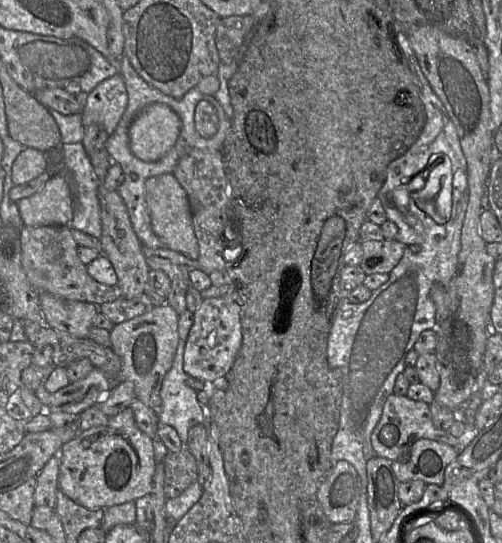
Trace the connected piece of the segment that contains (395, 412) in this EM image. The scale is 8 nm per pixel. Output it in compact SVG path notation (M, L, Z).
M391 394L384 403L380 420L371 434L374 453L376 456L395 461L404 452L408 452L412 444L419 439L437 441L454 448L456 448L458 442L458 438L434 425L429 404L412 400L407 396Z

